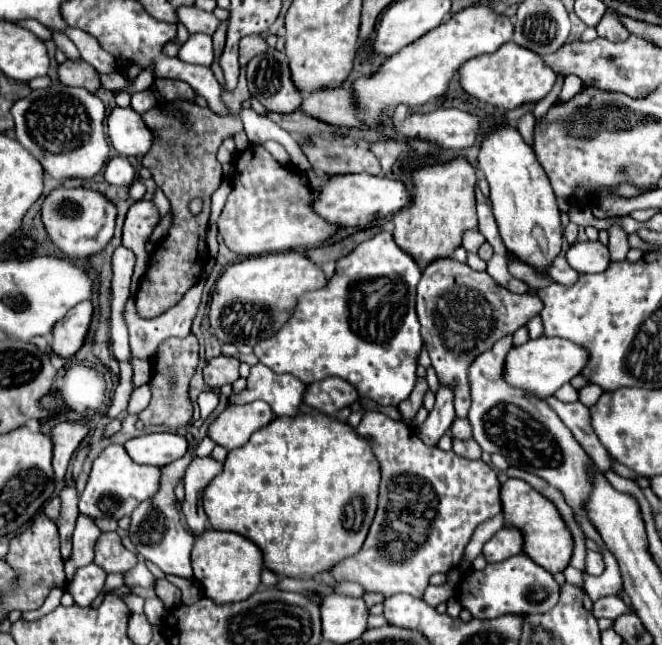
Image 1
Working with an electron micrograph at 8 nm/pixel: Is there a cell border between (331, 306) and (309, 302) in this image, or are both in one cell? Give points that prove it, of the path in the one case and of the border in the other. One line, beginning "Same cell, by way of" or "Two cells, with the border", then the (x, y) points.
Same cell, by way of (320, 304)

